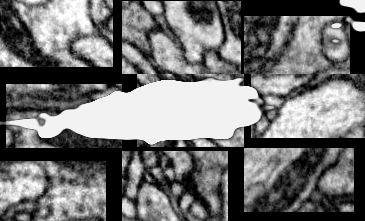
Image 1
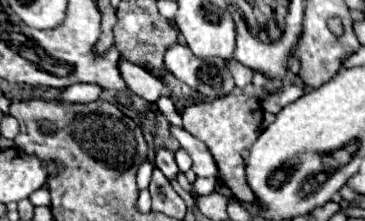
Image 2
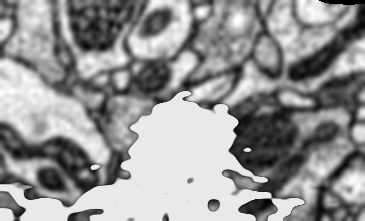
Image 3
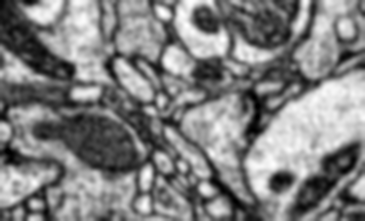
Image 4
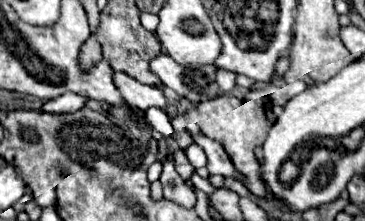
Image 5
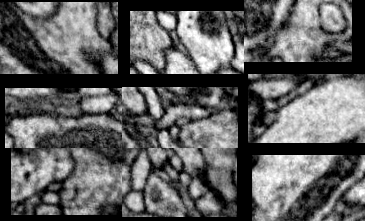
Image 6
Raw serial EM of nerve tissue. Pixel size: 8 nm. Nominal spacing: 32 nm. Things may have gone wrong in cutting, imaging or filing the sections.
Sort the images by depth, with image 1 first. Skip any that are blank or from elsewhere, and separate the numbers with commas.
1, 6, 4, 2, 5, 3

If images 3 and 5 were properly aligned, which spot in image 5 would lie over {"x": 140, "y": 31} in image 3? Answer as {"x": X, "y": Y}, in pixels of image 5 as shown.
{"x": 210, "y": 36}

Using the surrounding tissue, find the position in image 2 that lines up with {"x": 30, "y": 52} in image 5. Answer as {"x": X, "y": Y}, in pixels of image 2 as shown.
{"x": 36, "y": 50}

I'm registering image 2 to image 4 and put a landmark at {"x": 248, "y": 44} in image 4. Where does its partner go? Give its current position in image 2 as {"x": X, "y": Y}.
{"x": 248, "y": 37}

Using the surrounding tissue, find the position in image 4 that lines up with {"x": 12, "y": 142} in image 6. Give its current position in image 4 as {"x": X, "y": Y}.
{"x": 11, "y": 130}

